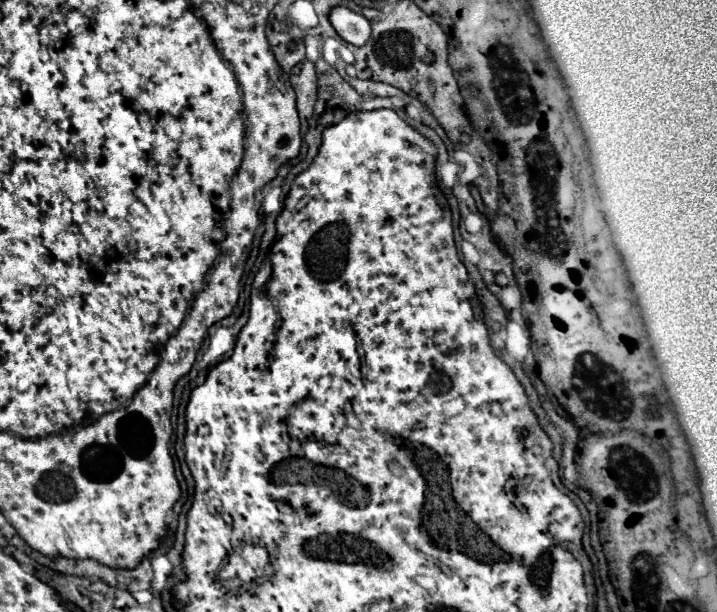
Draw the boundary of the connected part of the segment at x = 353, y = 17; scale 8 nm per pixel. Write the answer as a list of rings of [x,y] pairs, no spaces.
[[[334,6],[330,10],[328,18],[330,18],[330,24],[334,26],[334,30],[338,32],[338,36],[344,42],[354,44],[354,46],[364,46],[368,42],[370,22],[362,14],[354,12],[346,6]]]

